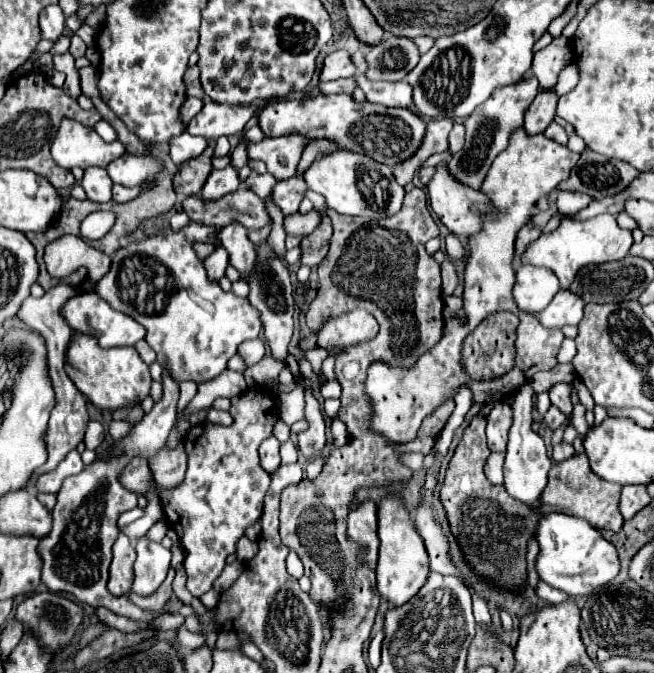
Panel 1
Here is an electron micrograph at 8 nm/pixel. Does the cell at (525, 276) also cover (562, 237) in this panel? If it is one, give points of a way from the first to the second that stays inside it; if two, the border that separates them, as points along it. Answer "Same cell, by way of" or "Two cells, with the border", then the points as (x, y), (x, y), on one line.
Two cells, with the border (520, 263), (551, 269), (555, 273), (555, 276), (558, 277), (561, 288)

